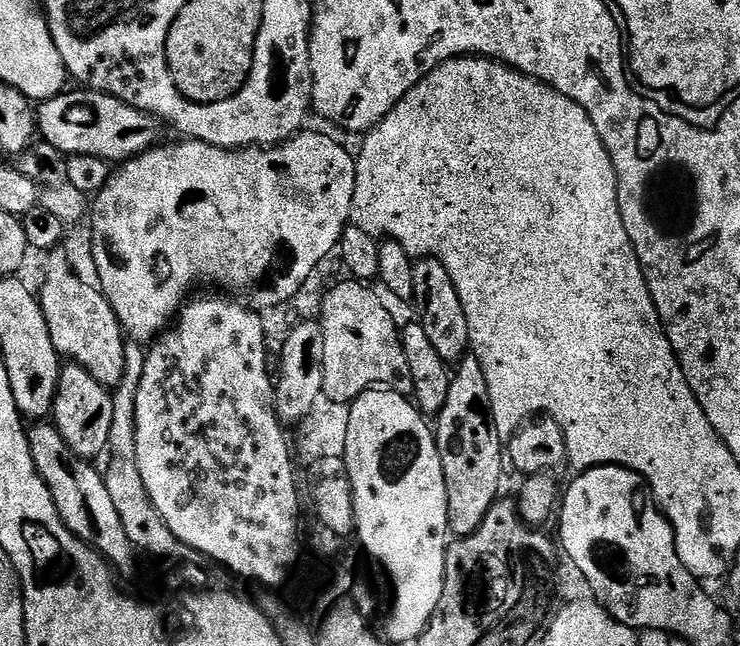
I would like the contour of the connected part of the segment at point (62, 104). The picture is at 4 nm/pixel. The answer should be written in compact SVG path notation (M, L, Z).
M78 88L76 92L71 90L56 95L52 99L41 101L36 108L37 131L54 148L64 155L102 157L106 162L123 162L157 147L162 141L163 121L148 112L142 112L114 98L105 92L96 92L92 89Z

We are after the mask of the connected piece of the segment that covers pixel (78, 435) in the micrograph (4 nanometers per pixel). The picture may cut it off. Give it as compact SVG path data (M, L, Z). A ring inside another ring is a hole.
M73 363L61 367L50 420L62 434L66 446L70 446L74 454L78 454L86 461L95 461L95 456L104 456L109 451L110 430L114 419L112 397L113 393L103 388L98 378L90 375L85 368Z

